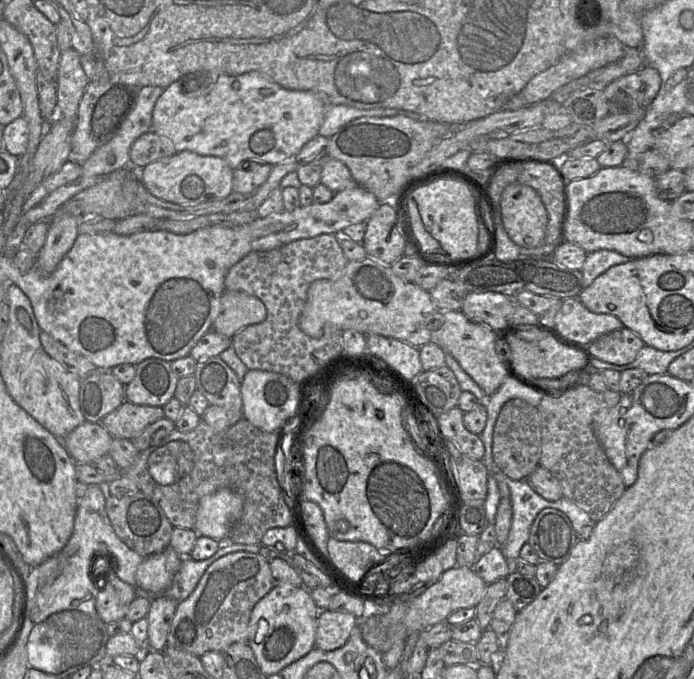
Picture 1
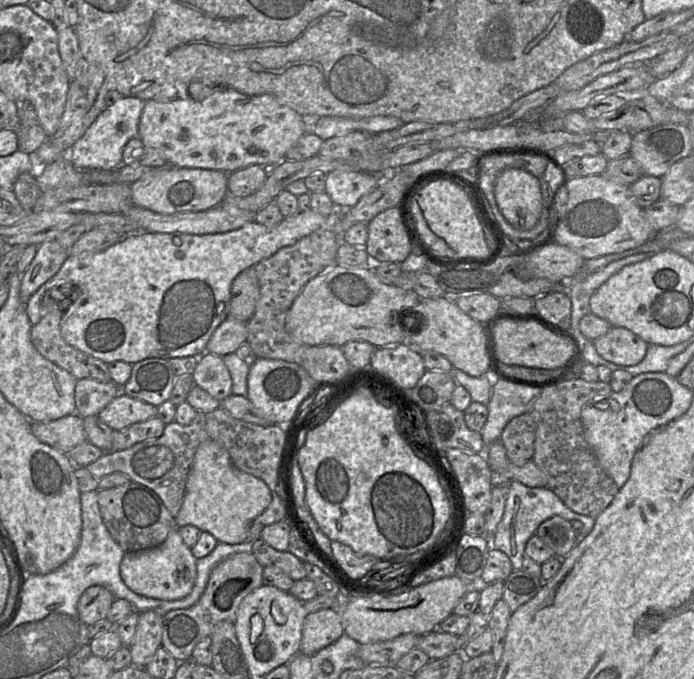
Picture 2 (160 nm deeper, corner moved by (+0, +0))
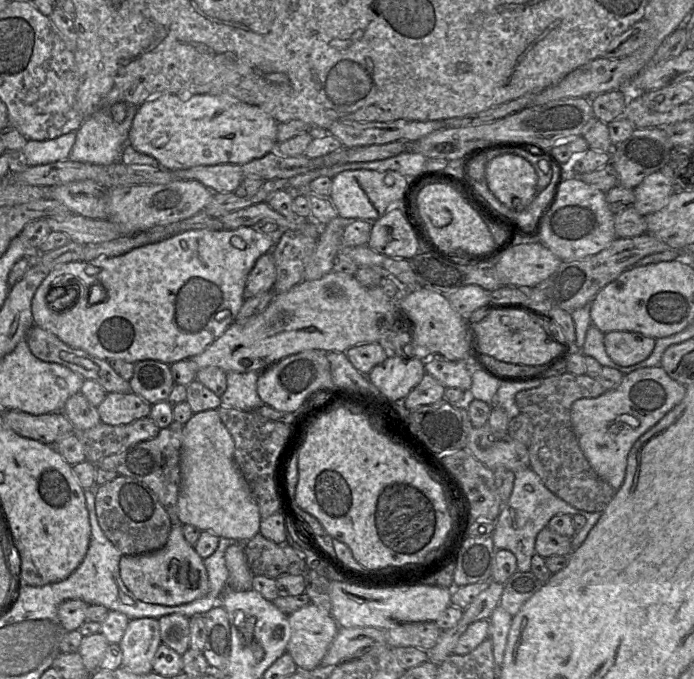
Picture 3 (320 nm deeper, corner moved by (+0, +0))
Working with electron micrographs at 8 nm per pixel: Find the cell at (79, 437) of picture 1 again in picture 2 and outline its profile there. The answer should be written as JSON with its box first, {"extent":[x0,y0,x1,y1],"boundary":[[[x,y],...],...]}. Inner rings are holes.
{"extent":[31,413,87,455],"boundary":[[[74,413],[52,421],[32,422],[31,431],[42,443],[45,443],[52,448],[68,455],[68,453],[74,447],[87,441],[83,419],[84,418]]]}

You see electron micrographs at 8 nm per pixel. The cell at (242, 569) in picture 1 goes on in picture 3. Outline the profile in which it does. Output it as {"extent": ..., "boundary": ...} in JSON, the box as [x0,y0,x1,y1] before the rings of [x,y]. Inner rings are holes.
{"extent":[158,614,190,656],"boundary":[[[169,614],[158,619],[160,636],[167,645],[181,656],[190,649],[189,618],[181,614]]]}

